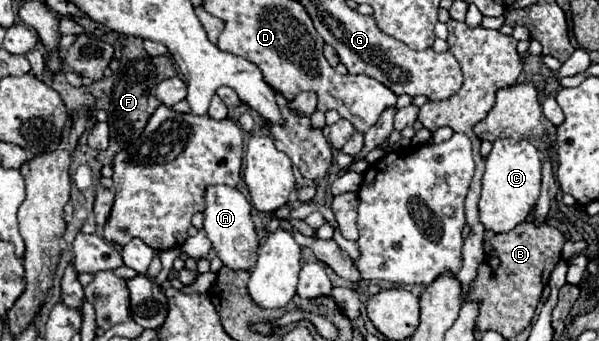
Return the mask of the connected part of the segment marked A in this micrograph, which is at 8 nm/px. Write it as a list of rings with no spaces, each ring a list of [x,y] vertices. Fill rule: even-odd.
[[[217,184],[207,186],[205,190],[205,210],[203,210],[203,230],[211,240],[217,256],[223,260],[227,268],[233,270],[251,270],[257,262],[259,238],[251,220],[251,204],[247,198],[233,186]]]

